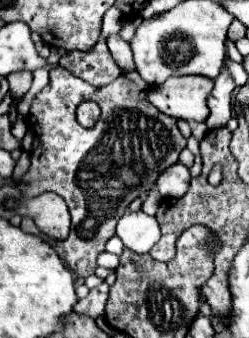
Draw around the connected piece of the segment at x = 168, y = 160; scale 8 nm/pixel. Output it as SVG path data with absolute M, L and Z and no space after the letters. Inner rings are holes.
M55 66L49 73L49 84L33 98L29 120L41 146L31 152L31 168L21 180L27 190L23 194L39 196L43 192L57 192L69 206L71 234L67 240L52 240L40 234L29 217L23 217L20 228L49 242L77 276L95 272L97 256L115 234L115 224L125 214L125 208L149 192L159 174L179 162L179 154L187 146L177 120L151 106L147 92L149 84L137 72L121 74L113 84L95 88L83 84L79 78L67 78L67 70ZM85 100L95 100L101 106L101 118L91 130L79 126L75 120L75 108Z

